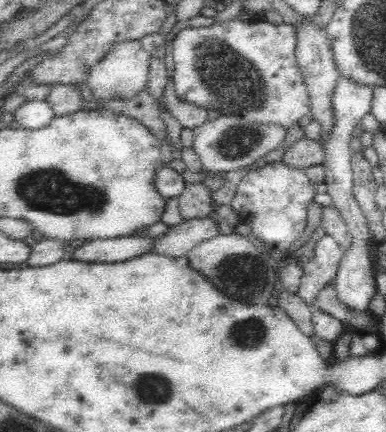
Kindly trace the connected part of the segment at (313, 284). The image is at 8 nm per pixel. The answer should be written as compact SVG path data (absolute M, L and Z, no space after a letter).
M325 234L317 240L316 245L315 258L305 262L300 285L296 292L296 295L303 303L309 305L311 310L317 307L316 298L319 291L332 283L344 256L339 243L330 235Z

